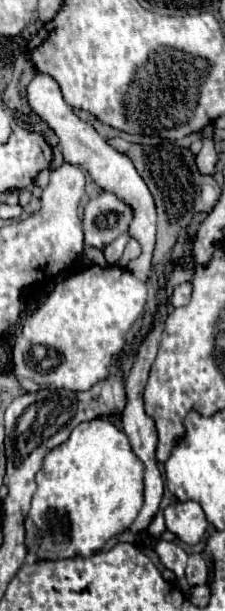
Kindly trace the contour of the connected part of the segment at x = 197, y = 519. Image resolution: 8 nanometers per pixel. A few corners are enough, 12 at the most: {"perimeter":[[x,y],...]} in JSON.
{"perimeter":[[193,501],[163,511],[165,525],[183,543],[195,545],[207,519]]}

